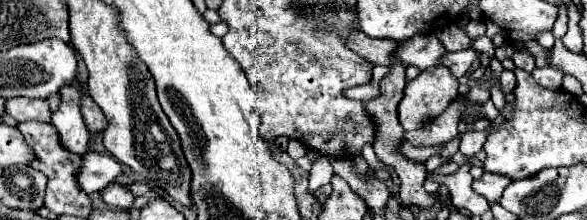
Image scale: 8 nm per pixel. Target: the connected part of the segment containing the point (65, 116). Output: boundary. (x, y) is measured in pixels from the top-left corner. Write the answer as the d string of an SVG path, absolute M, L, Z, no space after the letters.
M73 87L61 89L61 105L51 115L51 123L55 123L55 129L59 131L59 139L67 151L75 155L85 155L89 147L89 133L83 123L81 111L79 111L79 91Z

